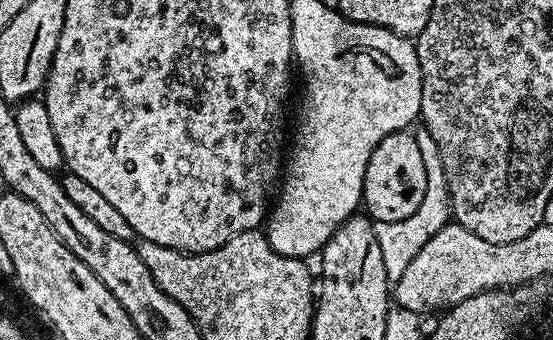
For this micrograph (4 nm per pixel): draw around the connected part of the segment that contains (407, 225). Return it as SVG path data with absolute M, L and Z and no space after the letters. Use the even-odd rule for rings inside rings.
M419 123L414 126L413 135L417 139L417 147L421 150L421 159L425 162L425 199L421 199L421 207L409 215L409 219L397 219L397 223L374 222L377 244L381 247L382 262L385 265L387 279L394 283L405 275L405 267L413 263L417 251L441 231L452 220L451 200L447 194L445 171L441 167L441 155L437 151L437 143L433 143L433 135L429 135L426 127Z

